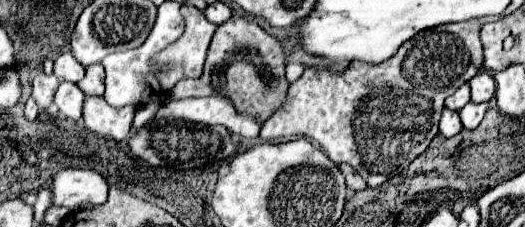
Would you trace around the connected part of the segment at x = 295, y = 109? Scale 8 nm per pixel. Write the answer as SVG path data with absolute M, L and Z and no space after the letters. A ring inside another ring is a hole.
M480 17L468 23L456 23L422 31L406 41L398 53L382 65L368 65L354 61L344 73L330 73L328 69L306 69L298 81L288 89L286 103L264 123L260 137L264 141L280 137L306 137L316 141L326 155L336 163L352 165L368 183L368 187L380 187L390 177L402 173L418 155L422 155L434 135L438 133L438 121L446 97L450 97L460 85L468 83L482 67L482 43L478 39L480 27L494 21L494 17Z

